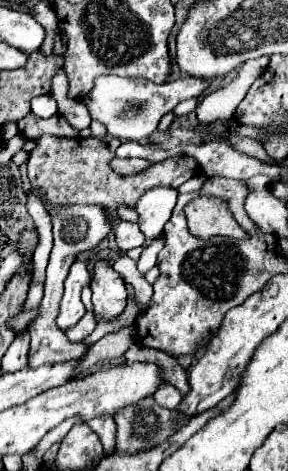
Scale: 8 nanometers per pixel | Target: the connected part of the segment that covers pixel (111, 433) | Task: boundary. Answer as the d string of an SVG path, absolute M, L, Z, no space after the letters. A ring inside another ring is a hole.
M92 419L92 423L88 423L92 427L94 433L98 433L102 445L104 445L104 453L112 453L114 445L116 445L116 423L114 419Z

